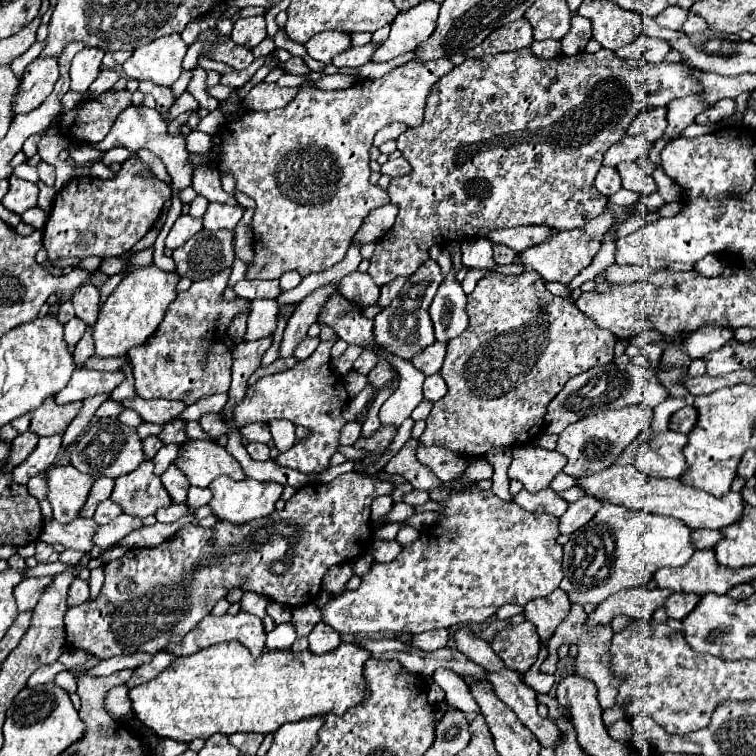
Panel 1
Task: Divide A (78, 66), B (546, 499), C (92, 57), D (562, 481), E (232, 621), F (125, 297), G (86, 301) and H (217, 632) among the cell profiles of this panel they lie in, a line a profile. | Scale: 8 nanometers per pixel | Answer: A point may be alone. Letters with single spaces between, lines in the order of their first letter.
A C
B
D
E H
F
G

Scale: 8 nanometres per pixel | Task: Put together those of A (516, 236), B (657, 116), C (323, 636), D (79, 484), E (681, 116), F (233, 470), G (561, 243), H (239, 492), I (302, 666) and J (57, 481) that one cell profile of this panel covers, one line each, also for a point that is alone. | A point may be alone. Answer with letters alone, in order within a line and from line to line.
A
B
C
D J
E
F
G
H
I

